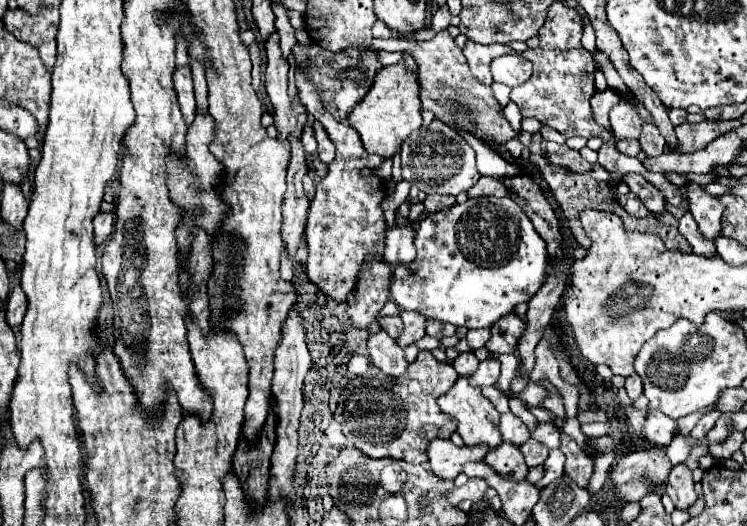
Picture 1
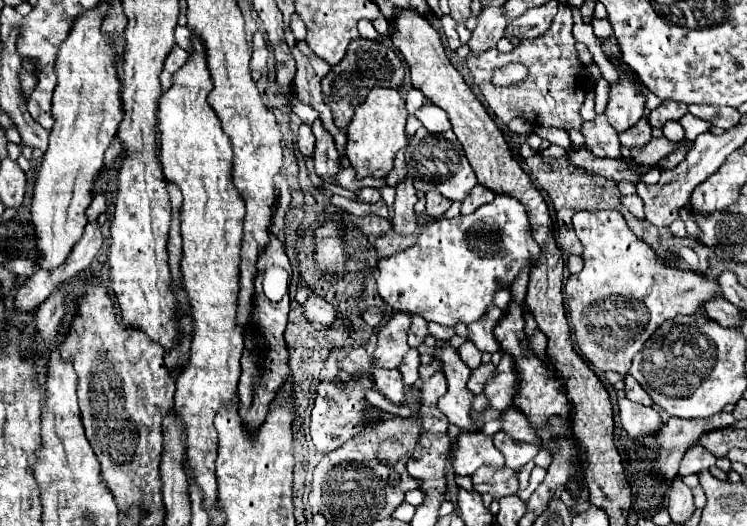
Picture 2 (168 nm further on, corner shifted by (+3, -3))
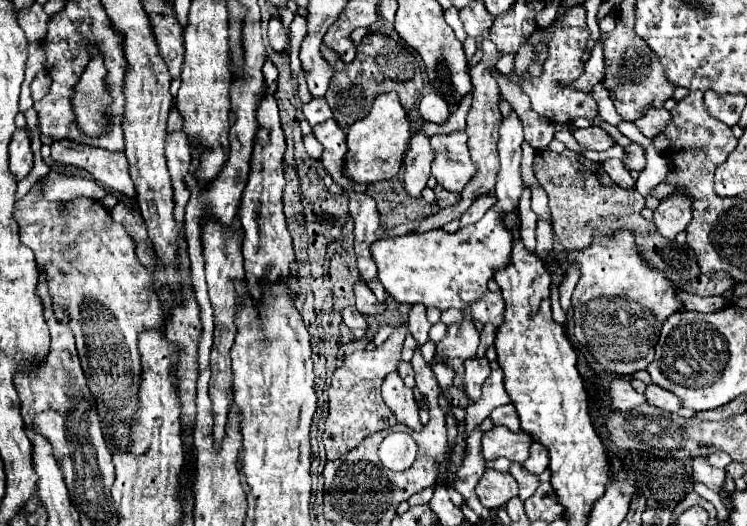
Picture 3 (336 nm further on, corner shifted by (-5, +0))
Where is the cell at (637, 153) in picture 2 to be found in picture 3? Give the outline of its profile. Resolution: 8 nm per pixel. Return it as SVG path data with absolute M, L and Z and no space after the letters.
M630 144L626 146L626 160L624 160L628 170L644 170L646 166L646 152L640 144Z

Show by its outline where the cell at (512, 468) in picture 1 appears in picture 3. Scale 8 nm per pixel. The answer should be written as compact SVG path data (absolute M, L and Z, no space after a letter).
M486 468L482 474L476 496L486 508L500 508L504 506L510 498L518 496L518 484L508 472L498 472L492 468Z

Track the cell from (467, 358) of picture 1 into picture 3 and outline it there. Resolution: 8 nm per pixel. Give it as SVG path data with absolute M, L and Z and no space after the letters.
M486 324L480 332L480 346L478 346L478 356L484 356L486 350L494 344L494 336L496 336L496 328L492 324Z

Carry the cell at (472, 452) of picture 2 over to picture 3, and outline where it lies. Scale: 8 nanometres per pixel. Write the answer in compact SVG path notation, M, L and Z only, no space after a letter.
M494 426L492 430L484 432L482 438L482 458L486 464L494 462L496 458L508 458L510 462L522 464L528 458L528 446L532 438L526 432L510 432L508 428Z

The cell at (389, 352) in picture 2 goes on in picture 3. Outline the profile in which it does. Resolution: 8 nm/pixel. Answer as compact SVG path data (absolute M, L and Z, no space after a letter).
M408 322L396 326L394 332L388 336L388 340L380 344L376 350L354 352L344 360L340 368L334 370L332 382L328 388L330 408L328 408L328 416L324 422L324 434L322 434L328 460L338 460L342 454L356 448L368 434L396 424L394 412L390 412L390 408L386 408L386 402L382 400L380 386L382 386L384 376L398 368L406 332L408 332Z

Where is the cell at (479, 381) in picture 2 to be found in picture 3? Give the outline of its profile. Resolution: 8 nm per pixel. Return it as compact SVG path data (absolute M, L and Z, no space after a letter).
M484 356L484 358L466 360L466 362L464 362L464 370L466 370L466 376L464 376L466 396L472 398L472 400L478 400L478 398L480 398L480 386L482 386L482 382L490 376L488 358Z

